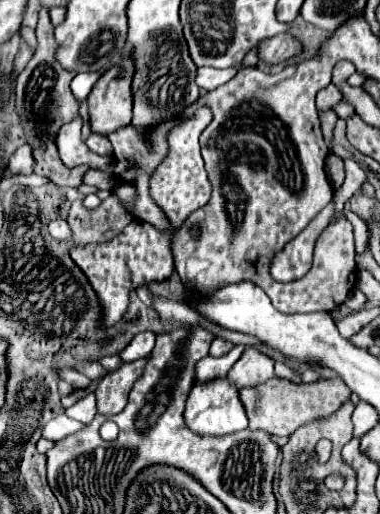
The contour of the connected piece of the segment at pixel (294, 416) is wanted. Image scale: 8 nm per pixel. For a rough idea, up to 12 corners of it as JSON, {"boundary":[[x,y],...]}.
{"boundary":[[269,379],[239,391],[251,431],[289,437],[333,415],[341,379]]}

